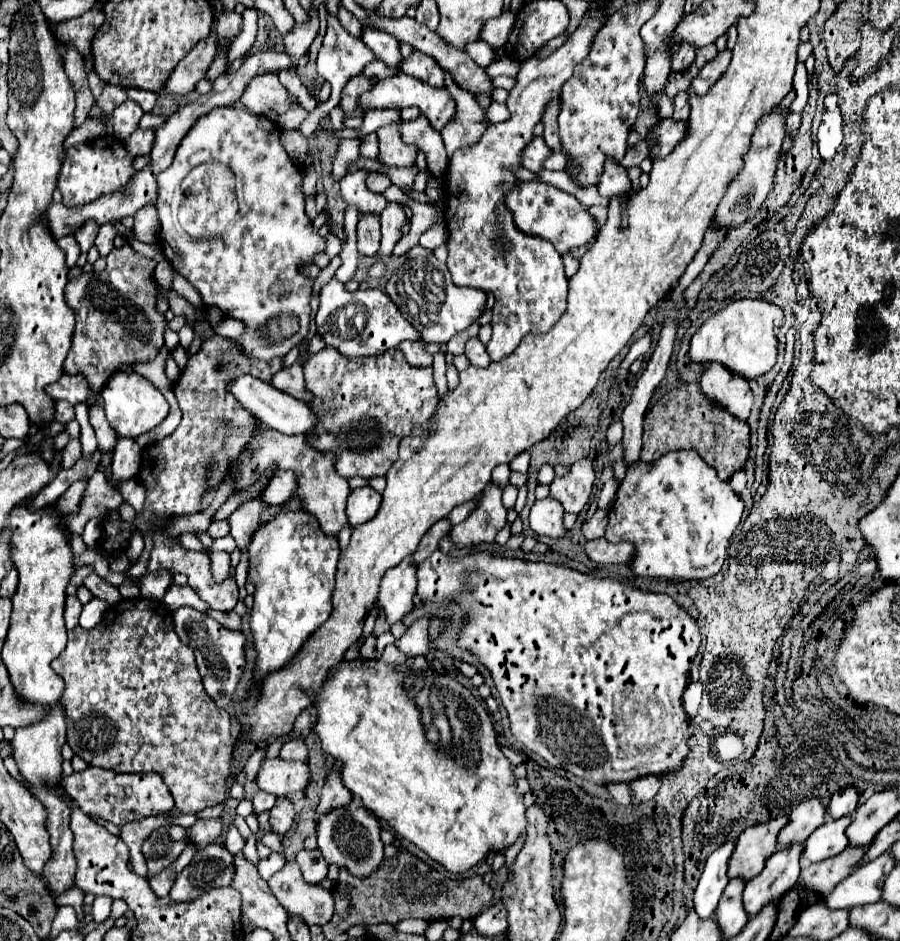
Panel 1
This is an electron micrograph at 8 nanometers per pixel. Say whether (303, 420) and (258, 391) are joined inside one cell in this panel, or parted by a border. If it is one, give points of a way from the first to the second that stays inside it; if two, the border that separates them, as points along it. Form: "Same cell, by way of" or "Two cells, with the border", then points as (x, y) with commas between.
Same cell, by way of (281, 407)

